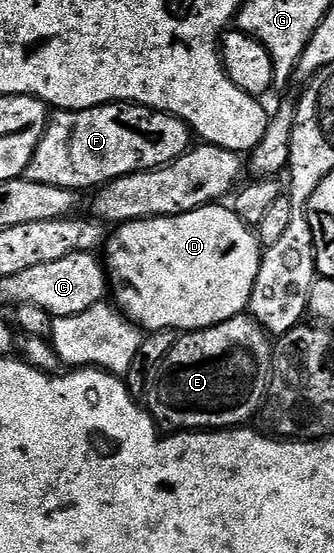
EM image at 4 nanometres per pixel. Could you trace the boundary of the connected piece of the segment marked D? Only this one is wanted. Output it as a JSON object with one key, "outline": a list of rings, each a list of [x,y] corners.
{"outline":[[[213,203],[182,215],[126,221],[119,226],[102,249],[102,261],[106,266],[111,296],[116,296],[116,308],[141,329],[154,333],[163,329],[205,329],[241,316],[248,308],[250,291],[254,291],[254,279],[258,279],[262,246],[253,226],[246,224],[235,208],[228,206],[227,209],[226,206]]]}

